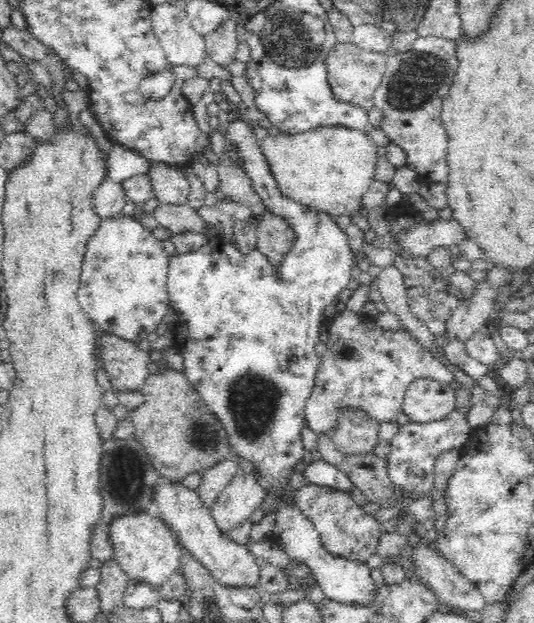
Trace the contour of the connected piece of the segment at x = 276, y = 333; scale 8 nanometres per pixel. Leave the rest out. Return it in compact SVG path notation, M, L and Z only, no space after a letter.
M241 114L230 124L227 123L226 127L235 156L243 163L263 205L278 215L284 215L295 228L298 238L292 250L276 265L257 247L245 253L239 240L228 241L224 236L216 236L205 246L190 253L170 255L167 293L170 308L174 310L178 320L173 329L174 346L183 356L186 378L212 415L222 423L224 433L228 435L231 454L257 468L258 475L268 489L276 494L275 504L278 504L278 510L271 533L276 544L286 552L290 560L309 568L324 596L344 603L366 603L375 595L370 568L366 563L354 562L329 552L322 543L320 531L316 530L314 523L294 503L297 491L288 486L292 474L296 473L296 468L304 460L302 428L306 428L306 402L314 390L320 370L319 338L324 310L336 304L338 295L348 286L352 277L353 251L346 233L330 215L302 206L281 193L261 149L261 141L256 138L252 125Z

